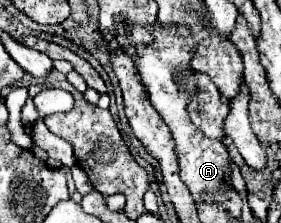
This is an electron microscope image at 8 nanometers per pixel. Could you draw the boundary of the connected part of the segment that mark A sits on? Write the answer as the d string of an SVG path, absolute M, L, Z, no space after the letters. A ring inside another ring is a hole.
M158 22L154 24L152 34L154 34L154 44L138 46L138 72L148 88L148 98L176 140L180 176L186 182L186 186L190 188L194 202L204 204L204 200L216 200L216 192L220 192L224 188L232 188L228 150L220 140L206 138L190 122L190 116L186 112L186 102L190 96L186 92L182 92L174 82L176 72L190 68L188 62L190 62L190 52L192 52L194 40L188 36L186 28L180 28L180 30L178 28L160 28Z

